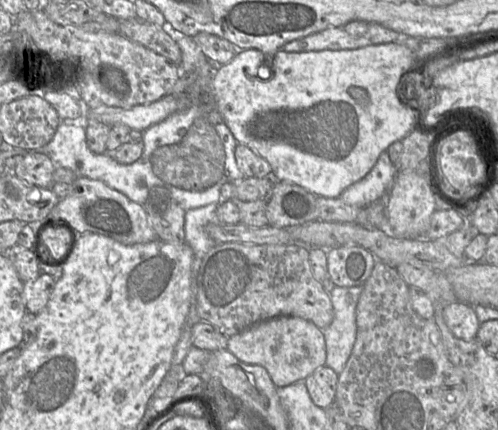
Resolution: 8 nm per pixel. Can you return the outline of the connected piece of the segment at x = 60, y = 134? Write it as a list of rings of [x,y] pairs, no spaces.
[[[165,22],[161,27],[179,45],[181,50],[181,62],[178,64],[181,73],[190,71],[198,72],[198,79],[189,87],[188,96],[191,104],[186,109],[173,113],[161,122],[158,122],[143,131],[142,142],[143,152],[141,157],[131,164],[121,164],[116,161],[112,153],[106,152],[96,154],[92,152],[86,142],[86,128],[59,123],[53,138],[42,148],[42,152],[47,154],[56,166],[72,170],[78,177],[100,180],[109,187],[123,193],[133,202],[143,205],[149,194],[149,190],[154,186],[167,188],[175,201],[183,208],[185,213],[184,229],[185,242],[191,247],[194,257],[192,263],[191,281],[191,303],[187,318],[183,324],[181,335],[175,346],[172,365],[182,364],[192,345],[192,327],[201,321],[196,310],[196,303],[193,291],[193,280],[197,277],[199,267],[206,253],[217,243],[211,239],[205,231],[209,223],[219,223],[216,211],[221,201],[220,190],[225,183],[237,183],[245,178],[243,172],[237,167],[235,160],[235,148],[237,141],[232,132],[225,124],[223,117],[218,111],[212,98],[212,75],[216,66],[204,55],[201,47],[194,38],[187,36],[176,30],[169,22]]]

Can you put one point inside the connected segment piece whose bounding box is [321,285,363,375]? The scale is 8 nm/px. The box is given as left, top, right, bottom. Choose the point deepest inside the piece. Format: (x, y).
(340, 335)

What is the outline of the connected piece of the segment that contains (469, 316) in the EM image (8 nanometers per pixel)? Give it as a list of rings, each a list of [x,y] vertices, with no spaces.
[[[460,301],[446,303],[443,307],[443,317],[455,337],[464,341],[476,338],[480,323],[472,305]]]

